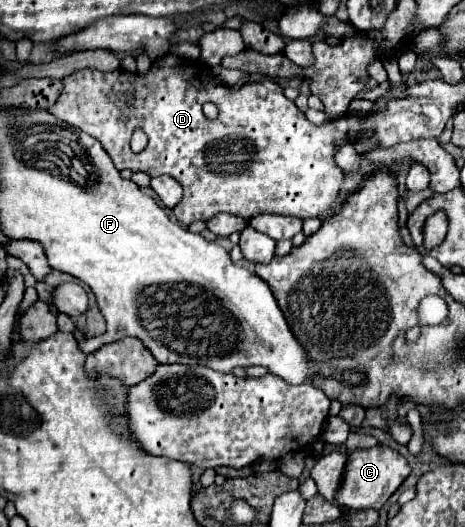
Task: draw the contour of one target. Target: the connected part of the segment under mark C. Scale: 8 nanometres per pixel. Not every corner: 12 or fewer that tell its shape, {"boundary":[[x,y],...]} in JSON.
{"boundary":[[387,446],[349,454],[337,504],[379,510],[411,472]]}

